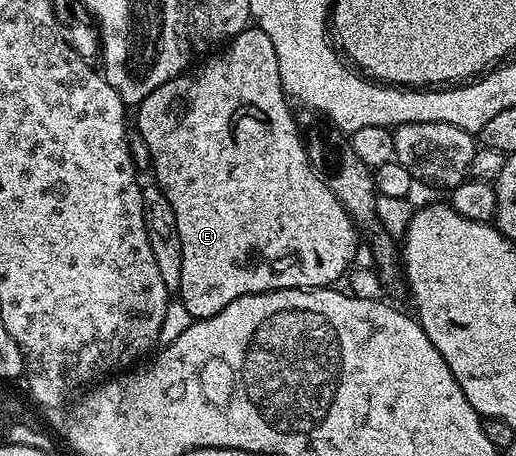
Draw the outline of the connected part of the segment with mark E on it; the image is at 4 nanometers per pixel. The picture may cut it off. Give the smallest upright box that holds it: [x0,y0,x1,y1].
[135,26,359,320]

